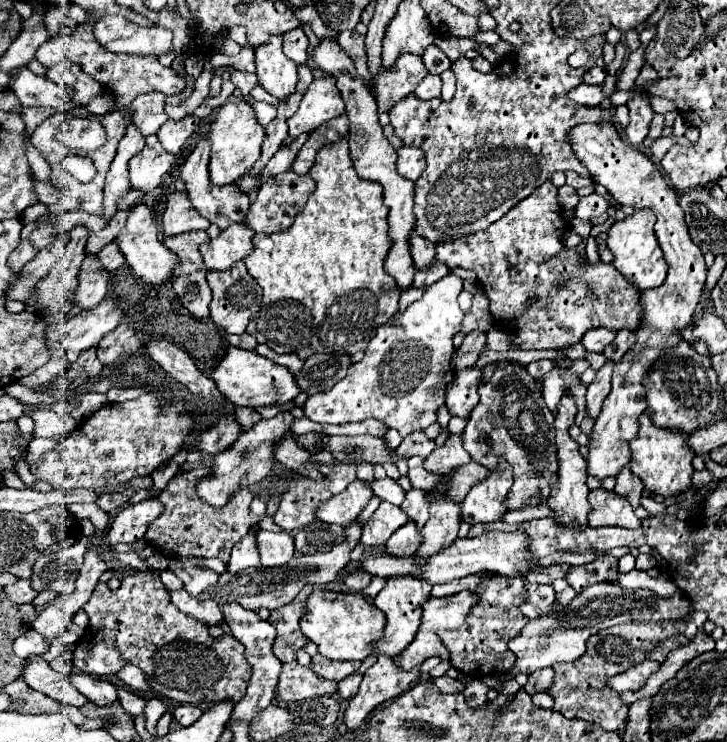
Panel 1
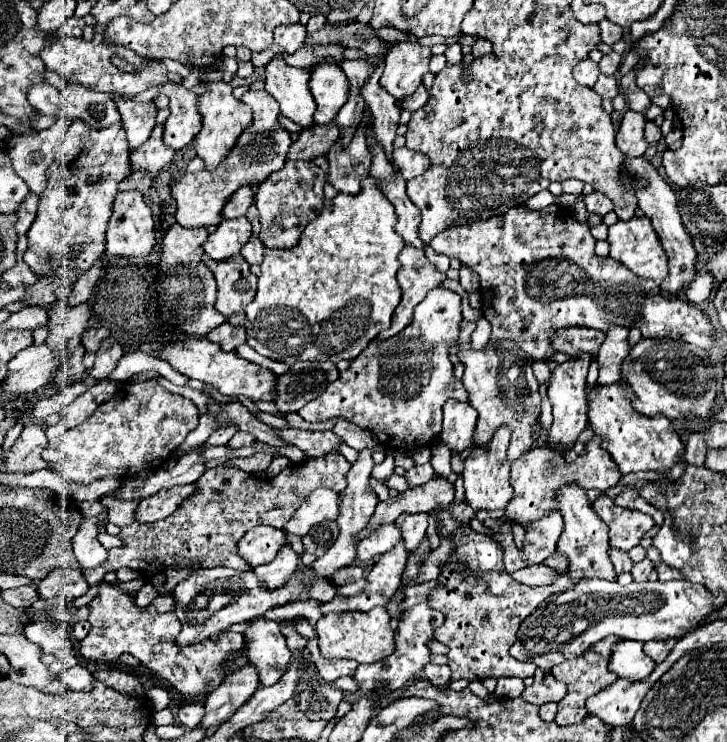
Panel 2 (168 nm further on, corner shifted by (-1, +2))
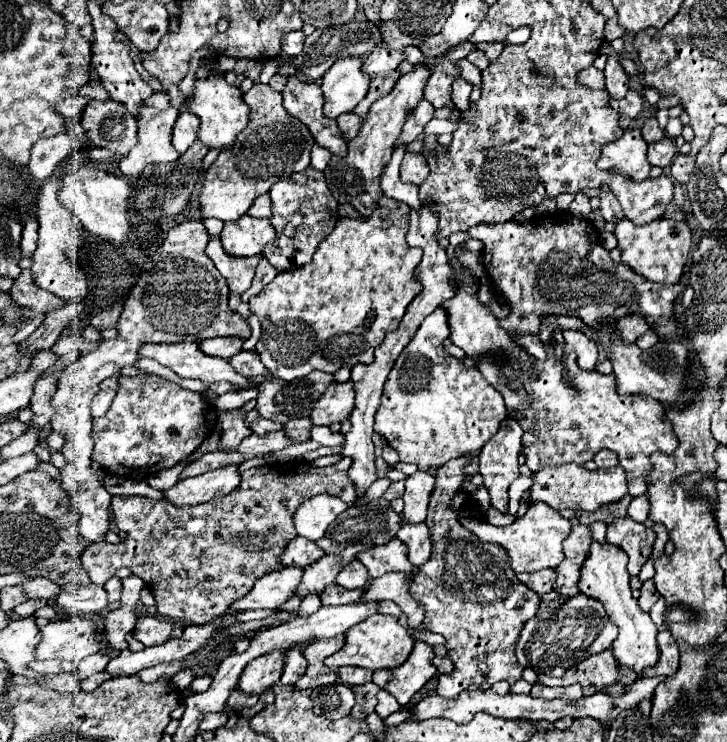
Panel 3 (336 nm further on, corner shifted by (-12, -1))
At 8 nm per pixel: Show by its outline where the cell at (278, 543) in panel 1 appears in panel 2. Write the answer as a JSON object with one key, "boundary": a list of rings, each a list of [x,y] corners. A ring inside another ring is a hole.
{"boundary":[[[285,545],[279,549],[277,557],[271,563],[255,567],[255,573],[257,577],[261,577],[261,581],[265,581],[265,585],[269,585],[269,589],[277,589],[277,585],[281,585],[281,581],[285,581],[289,573],[295,573],[297,565],[299,565],[297,553],[291,549],[291,545]]]}

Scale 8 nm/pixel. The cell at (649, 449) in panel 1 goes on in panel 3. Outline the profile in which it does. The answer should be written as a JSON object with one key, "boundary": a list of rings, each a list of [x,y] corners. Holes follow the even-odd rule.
{"boundary":[[[552,338],[550,344],[546,346],[546,360],[538,360],[532,358],[532,364],[528,368],[528,376],[522,376],[522,360],[520,358],[508,358],[504,352],[490,352],[490,354],[480,354],[476,356],[476,368],[480,370],[480,374],[488,380],[490,386],[494,386],[506,400],[506,408],[508,408],[508,416],[516,418],[518,424],[524,430],[522,436],[522,452],[526,456],[526,466],[532,472],[538,472],[542,466],[548,464],[578,464],[584,466],[588,460],[592,460],[600,448],[608,448],[612,452],[618,454],[620,466],[626,472],[626,478],[638,478],[638,476],[646,476],[652,470],[650,464],[650,454],[652,452],[674,452],[676,450],[676,436],[672,432],[672,428],[668,428],[668,424],[662,422],[662,414],[664,414],[664,406],[650,398],[650,396],[620,396],[616,392],[616,382],[610,376],[602,376],[596,370],[580,370],[576,364],[576,356],[568,354],[558,358],[556,356],[556,340]],[[514,380],[518,380],[524,390],[528,392],[526,398],[520,398],[508,384],[512,384]]]}

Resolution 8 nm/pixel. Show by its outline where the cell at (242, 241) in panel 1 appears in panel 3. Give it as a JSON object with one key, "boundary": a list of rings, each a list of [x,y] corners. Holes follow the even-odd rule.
{"boundary":[[[248,214],[234,222],[224,222],[220,234],[222,246],[230,256],[256,256],[276,236],[270,220],[258,220]]]}

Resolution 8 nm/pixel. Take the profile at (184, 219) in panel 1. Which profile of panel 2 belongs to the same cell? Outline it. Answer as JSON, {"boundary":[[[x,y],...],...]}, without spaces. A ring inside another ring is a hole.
{"boundary":[[[263,89],[261,91],[245,91],[241,101],[251,105],[253,125],[239,137],[237,145],[233,147],[233,153],[221,163],[221,169],[217,169],[217,173],[209,173],[209,171],[185,173],[171,187],[175,201],[177,201],[175,219],[185,229],[217,225],[221,221],[221,209],[223,209],[225,201],[231,197],[231,193],[239,185],[243,185],[243,183],[257,185],[257,183],[265,181],[265,177],[269,177],[269,173],[281,169],[285,163],[285,155],[291,147],[291,135],[287,129],[283,129],[277,123],[277,115],[279,115],[277,101],[269,93],[265,93]]]}

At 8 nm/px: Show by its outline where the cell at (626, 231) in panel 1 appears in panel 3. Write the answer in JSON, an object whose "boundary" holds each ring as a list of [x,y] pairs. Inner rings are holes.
{"boundary":[[[624,218],[616,224],[614,236],[618,240],[618,248],[622,250],[622,262],[630,266],[634,272],[658,284],[676,284],[680,280],[692,246],[692,234],[686,222],[662,218],[646,226],[636,226]]]}

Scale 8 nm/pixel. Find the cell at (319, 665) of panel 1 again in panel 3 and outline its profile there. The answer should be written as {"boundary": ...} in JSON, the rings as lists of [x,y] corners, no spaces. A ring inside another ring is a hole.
{"boundary":[[[344,666],[344,668],[338,670],[338,678],[340,678],[340,682],[344,682],[346,686],[366,684],[366,682],[372,682],[372,670],[354,668],[354,666]]]}

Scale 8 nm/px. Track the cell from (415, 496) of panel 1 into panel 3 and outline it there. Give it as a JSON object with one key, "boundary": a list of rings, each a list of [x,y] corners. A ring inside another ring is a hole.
{"boundary":[[[404,524],[398,532],[398,540],[408,548],[408,560],[412,566],[420,568],[428,562],[432,544],[428,542],[428,528],[424,524]]]}

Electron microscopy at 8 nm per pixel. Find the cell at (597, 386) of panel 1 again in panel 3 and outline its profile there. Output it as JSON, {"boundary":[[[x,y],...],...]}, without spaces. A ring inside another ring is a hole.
{"boundary":[[[632,312],[632,314],[624,316],[622,320],[618,320],[618,328],[620,328],[622,340],[628,340],[630,344],[632,344],[638,336],[642,336],[642,334],[646,334],[646,332],[650,330],[648,322],[644,320],[644,314],[638,314],[638,312]]]}

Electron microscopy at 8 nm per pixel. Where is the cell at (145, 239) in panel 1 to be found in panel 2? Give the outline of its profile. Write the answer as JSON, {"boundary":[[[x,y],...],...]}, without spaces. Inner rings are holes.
{"boundary":[[[127,191],[117,193],[113,201],[113,215],[109,219],[107,227],[107,241],[105,241],[105,253],[117,255],[117,257],[149,257],[155,251],[157,237],[155,237],[155,223],[153,223],[153,211],[143,201],[143,195],[139,191]]]}

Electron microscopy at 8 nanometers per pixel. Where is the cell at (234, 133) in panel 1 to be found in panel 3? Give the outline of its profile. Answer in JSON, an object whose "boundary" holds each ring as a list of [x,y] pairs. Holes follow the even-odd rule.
{"boundary":[[[210,72],[206,78],[196,78],[194,80],[194,90],[190,94],[190,108],[192,114],[200,118],[200,128],[198,128],[198,138],[208,146],[208,148],[230,148],[236,140],[236,136],[248,126],[248,106],[242,100],[242,92],[228,84],[224,80],[224,74]]]}

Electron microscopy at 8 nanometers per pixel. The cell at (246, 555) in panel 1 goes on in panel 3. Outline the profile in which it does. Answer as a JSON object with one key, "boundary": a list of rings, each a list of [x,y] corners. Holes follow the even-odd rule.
{"boundary":[[[298,536],[292,542],[288,542],[288,548],[284,550],[284,556],[282,556],[282,564],[306,568],[306,566],[314,564],[316,560],[320,560],[322,556],[324,556],[324,550],[318,544],[308,542]]]}

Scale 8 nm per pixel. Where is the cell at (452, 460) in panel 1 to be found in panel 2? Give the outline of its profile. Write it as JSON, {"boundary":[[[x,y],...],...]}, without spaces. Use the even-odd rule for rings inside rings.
{"boundary":[[[427,463],[427,465],[415,465],[413,469],[409,469],[405,473],[405,477],[407,477],[407,481],[409,481],[411,487],[417,487],[417,485],[423,485],[423,483],[431,481],[433,475],[435,475],[435,471],[433,471],[431,463]]]}

